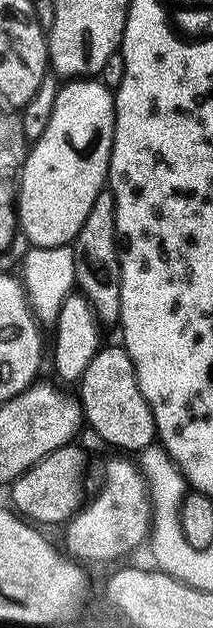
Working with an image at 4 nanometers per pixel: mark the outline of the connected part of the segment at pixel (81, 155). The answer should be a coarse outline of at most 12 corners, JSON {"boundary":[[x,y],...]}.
{"boundary":[[54,108],[18,222],[71,247],[110,179],[116,110]]}

